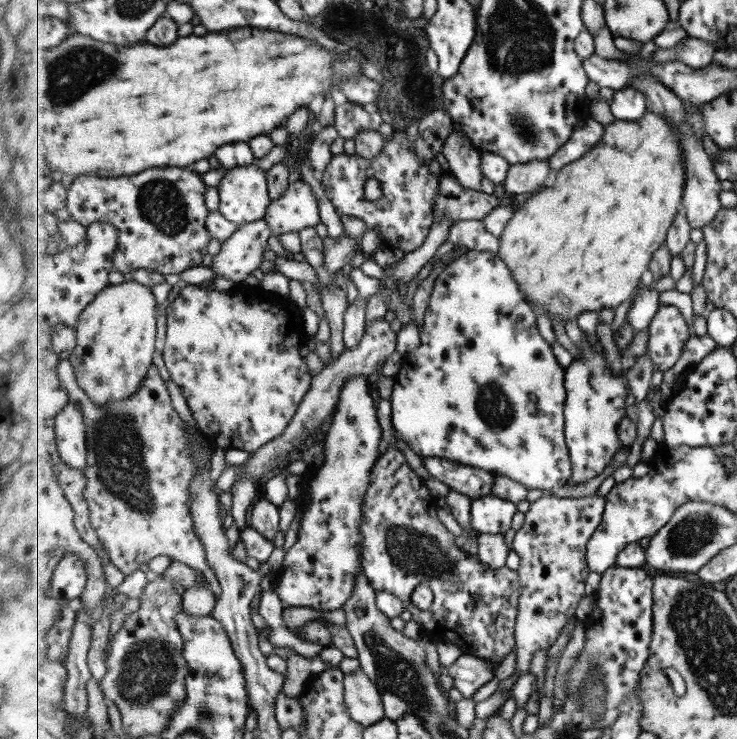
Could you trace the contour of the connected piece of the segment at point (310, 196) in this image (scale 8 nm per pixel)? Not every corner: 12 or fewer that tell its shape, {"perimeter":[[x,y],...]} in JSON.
{"perimeter":[[299,179],[264,218],[274,237],[322,222],[317,197]]}

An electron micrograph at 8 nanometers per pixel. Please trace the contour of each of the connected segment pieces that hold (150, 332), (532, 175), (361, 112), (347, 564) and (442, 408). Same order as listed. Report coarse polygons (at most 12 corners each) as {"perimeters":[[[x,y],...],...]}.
{"perimeters":[[[109,285],[79,317],[78,385],[99,405],[142,387],[157,300]],[[549,159],[515,164],[505,188],[538,192],[553,178]],[[347,101],[334,110],[343,139],[360,130],[378,131],[381,117]],[[367,375],[343,385],[277,592],[330,614],[363,566],[382,436]],[[493,251],[438,274],[392,423],[549,493],[565,369]]]}

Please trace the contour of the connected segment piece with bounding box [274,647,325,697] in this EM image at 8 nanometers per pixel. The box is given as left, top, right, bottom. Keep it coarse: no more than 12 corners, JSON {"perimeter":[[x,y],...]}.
{"perimeter":[[288,647],[274,653],[286,661],[284,692],[299,696],[321,673],[320,657],[305,658]]}

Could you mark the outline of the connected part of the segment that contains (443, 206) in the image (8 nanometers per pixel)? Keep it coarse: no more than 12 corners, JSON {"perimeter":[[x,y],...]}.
{"perimeter":[[441,175],[435,221],[484,220],[499,198]]}

